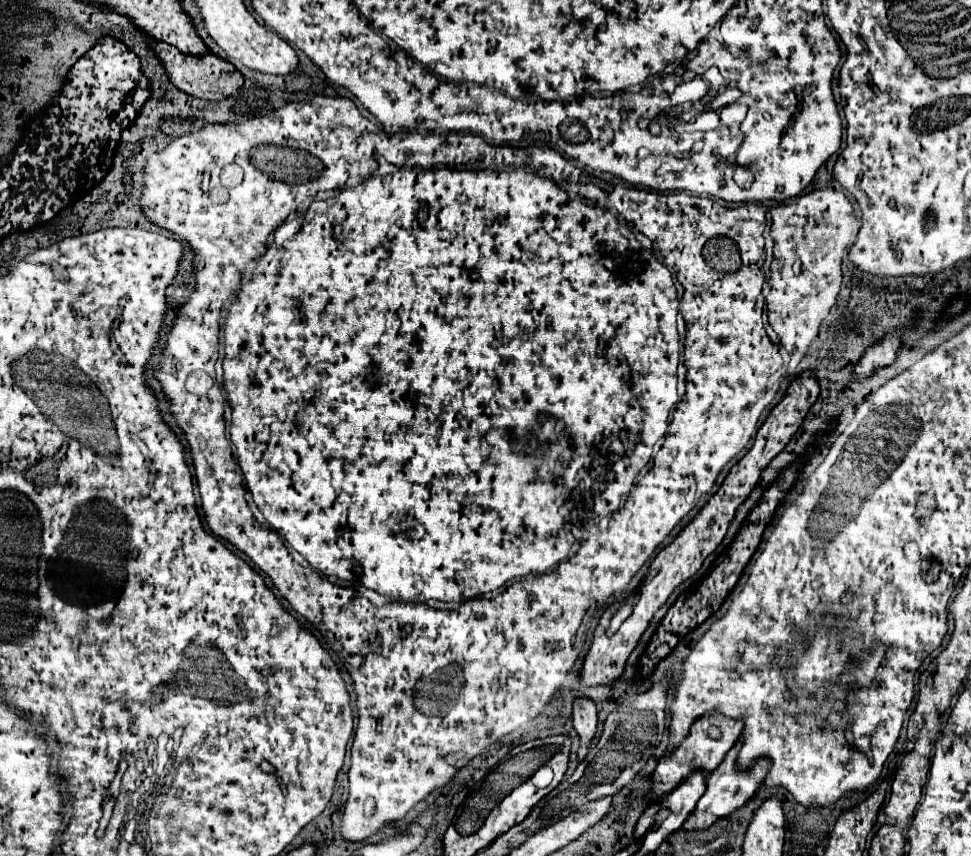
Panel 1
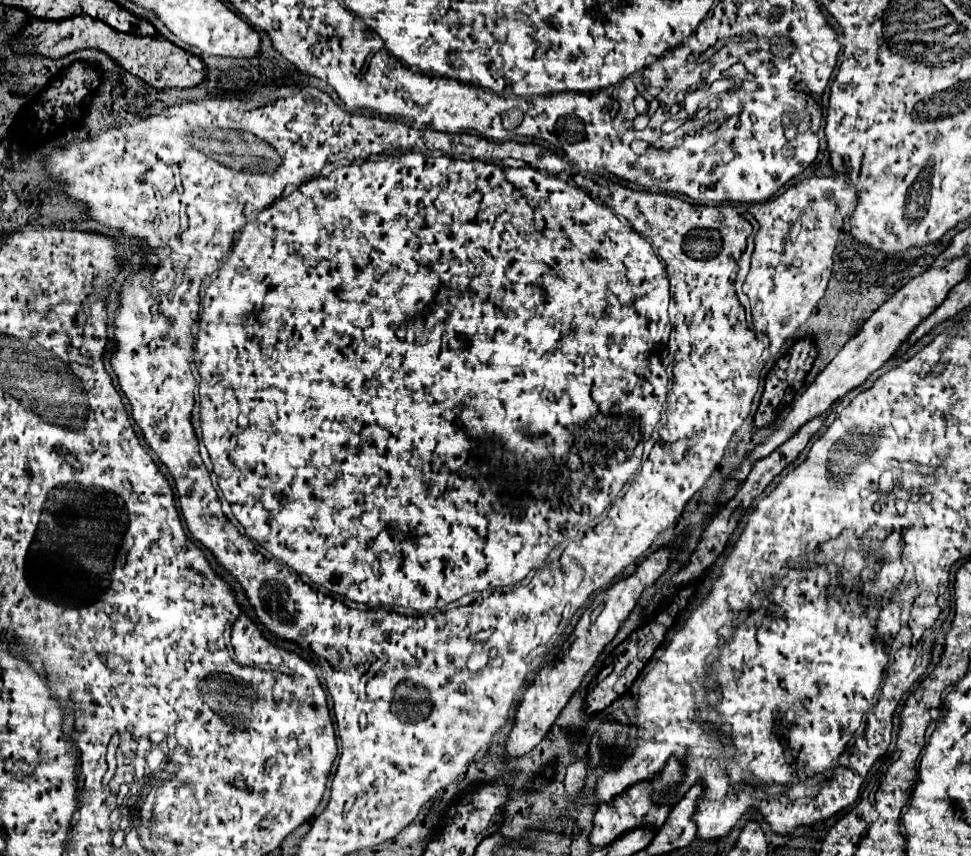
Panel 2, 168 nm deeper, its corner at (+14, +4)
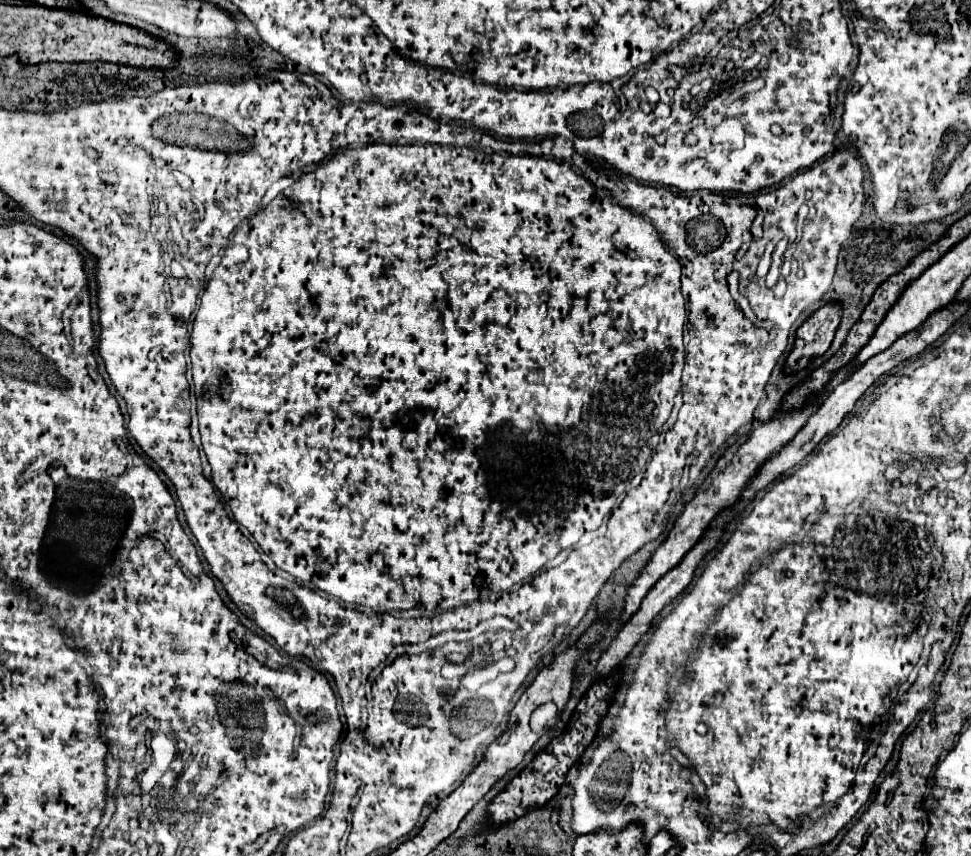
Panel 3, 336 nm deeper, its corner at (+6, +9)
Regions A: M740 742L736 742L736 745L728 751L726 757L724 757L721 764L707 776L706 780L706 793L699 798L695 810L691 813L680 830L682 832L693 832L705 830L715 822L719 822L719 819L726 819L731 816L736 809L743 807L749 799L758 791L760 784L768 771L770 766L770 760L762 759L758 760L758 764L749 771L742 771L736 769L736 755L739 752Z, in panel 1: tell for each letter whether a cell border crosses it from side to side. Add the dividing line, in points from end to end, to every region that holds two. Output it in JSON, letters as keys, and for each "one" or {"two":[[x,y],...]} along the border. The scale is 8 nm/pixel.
{"A":"one"}

